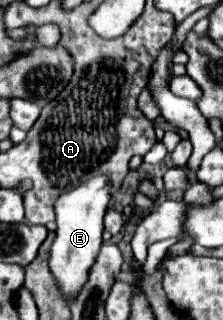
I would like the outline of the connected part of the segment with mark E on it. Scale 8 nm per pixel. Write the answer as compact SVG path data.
M98 175L86 179L80 187L76 187L72 193L62 193L54 207L56 207L56 241L50 249L50 271L56 277L64 299L72 299L80 285L84 285L88 277L88 269L92 261L96 259L96 253L100 251L102 243L102 217L108 209L108 203L112 199L112 179L108 175Z

